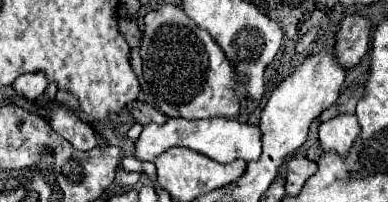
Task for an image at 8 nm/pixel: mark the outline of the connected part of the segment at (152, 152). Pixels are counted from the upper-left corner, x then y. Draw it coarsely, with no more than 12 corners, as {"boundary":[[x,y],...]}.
{"boundary":[[227,118],[149,122],[135,158],[185,146],[217,162],[261,154],[259,126]]}

